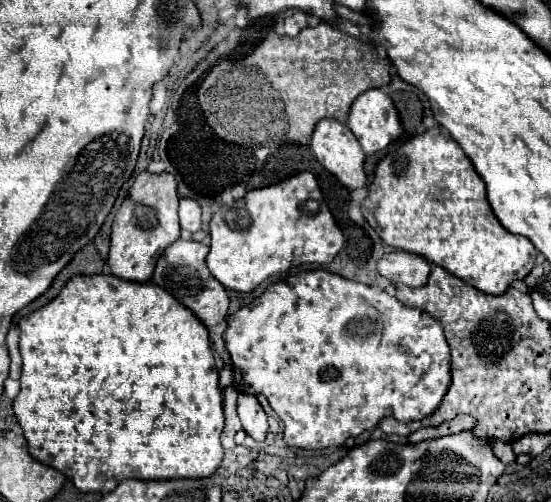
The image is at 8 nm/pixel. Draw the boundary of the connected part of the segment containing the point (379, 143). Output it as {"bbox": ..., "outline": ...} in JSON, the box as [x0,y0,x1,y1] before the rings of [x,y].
{"bbox":[348,90,402,154],"outline":[[[366,90],[358,100],[354,100],[348,128],[354,132],[366,154],[384,150],[402,134],[398,112],[390,96],[382,90]]]}

